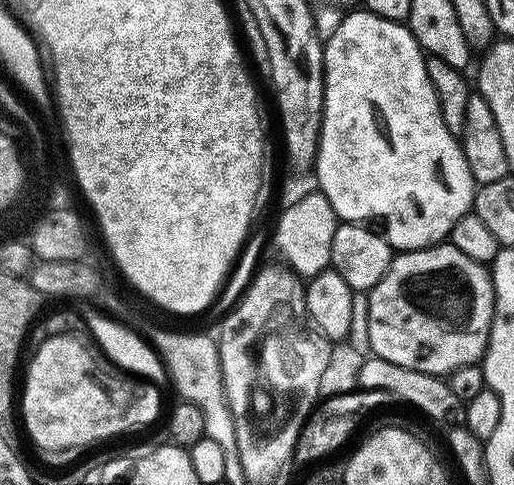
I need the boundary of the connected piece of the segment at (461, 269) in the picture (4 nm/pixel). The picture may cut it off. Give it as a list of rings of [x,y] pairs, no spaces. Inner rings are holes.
[[[437,245],[397,254],[392,260],[392,268],[367,294],[369,345],[375,358],[437,377],[451,376],[460,367],[470,367],[483,360],[492,319],[496,316],[496,290],[492,287],[489,268],[478,261],[470,261],[462,249]]]

